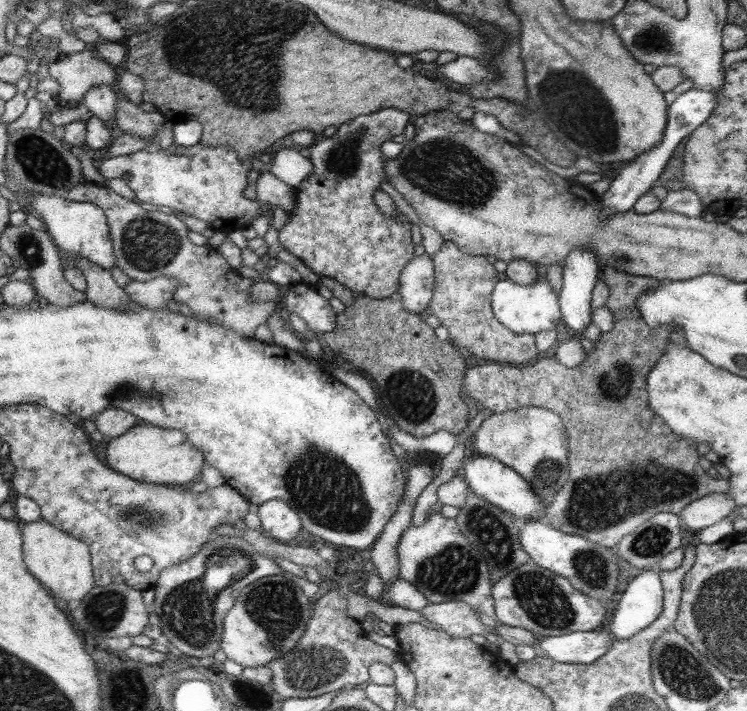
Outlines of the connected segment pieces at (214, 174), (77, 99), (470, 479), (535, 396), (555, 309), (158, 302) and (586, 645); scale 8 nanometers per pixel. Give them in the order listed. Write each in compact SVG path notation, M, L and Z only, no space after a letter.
M200 142L187 147L174 143L164 149L142 149L129 155L104 158L96 166L106 180L123 177L140 202L195 216L208 222L214 231L230 233L242 230L265 209L271 212L280 207L288 214L296 207L294 187L288 186L270 171L260 172L254 186L256 198L246 198L247 170L232 147L204 146Z
M91 48L82 52L63 52L48 64L49 74L60 83L58 105L62 108L76 108L84 104L84 95L92 85L104 83L116 87L116 72L112 65L94 58Z
M468 455L462 467L464 482L476 494L480 494L480 496L483 496L488 502L494 504L494 506L500 506L502 510L510 512L510 516L522 518L522 521L537 518L539 509L541 508L540 504L544 504L544 502L532 490L530 482L526 482L526 479L522 478L518 472L514 472L512 468L502 464L499 460L484 455Z
M605 268L600 279L610 286L610 297L606 305L616 318L612 331L602 333L595 341L592 350L586 351L582 364L568 368L556 357L533 361L526 367L510 366L502 363L486 363L466 369L464 373L463 393L476 401L478 407L492 413L504 413L525 406L537 406L551 410L560 416L568 437L568 470L570 478L555 494L554 500L545 506L544 521L555 530L565 534L574 534L581 538L611 549L624 536L634 532L638 526L659 512L680 514L693 500L710 493L727 493L729 480L714 478L700 465L697 444L690 438L676 434L660 416L650 408L646 391L648 373L660 359L670 334L675 326L657 326L651 328L644 321L636 302L665 281L653 277L638 276Z
M508 279L499 280L491 297L491 307L494 317L515 334L535 336L540 332L549 332L555 330L555 326L563 320L559 295L546 280L536 280L529 286L521 286Z
M162 276L147 282L131 280L123 290L134 304L149 309L162 309L174 297L176 288L175 279Z
M599 629L572 632L562 636L540 637L534 646L537 651L554 662L590 664L608 651L611 633Z

